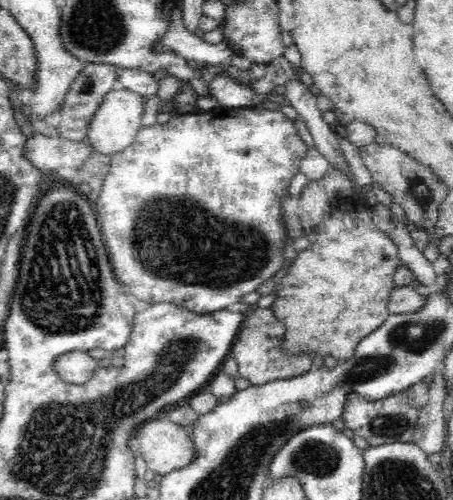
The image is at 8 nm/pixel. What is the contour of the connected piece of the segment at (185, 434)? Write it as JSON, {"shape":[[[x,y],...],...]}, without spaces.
{"shape":[[[164,417],[141,424],[134,440],[149,470],[161,476],[191,465],[199,456],[190,427]]]}

